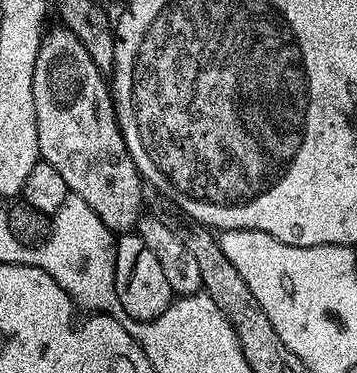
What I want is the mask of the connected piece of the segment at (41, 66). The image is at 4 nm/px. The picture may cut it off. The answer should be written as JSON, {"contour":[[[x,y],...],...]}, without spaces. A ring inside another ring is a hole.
{"contour":[[[57,29],[42,39],[42,45],[38,49],[36,57],[36,69],[32,77],[32,97],[36,101],[36,133],[38,134],[38,154],[41,162],[52,165],[52,169],[56,169],[60,173],[60,177],[64,177],[64,185],[68,185],[71,195],[76,197],[84,197],[84,201],[88,201],[88,205],[92,205],[92,209],[96,213],[96,217],[100,217],[100,221],[104,221],[104,225],[111,232],[126,233],[135,226],[138,212],[136,207],[140,205],[140,176],[134,168],[134,161],[128,153],[128,149],[124,145],[124,137],[122,131],[118,127],[118,119],[114,115],[114,103],[112,100],[112,91],[108,86],[107,80],[96,69],[96,65],[92,61],[92,57],[88,57],[88,49],[84,49],[84,45],[80,45],[80,41],[76,41],[76,37],[70,31],[65,29]]]}

